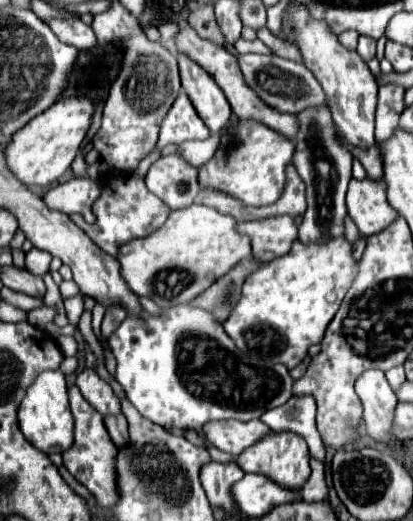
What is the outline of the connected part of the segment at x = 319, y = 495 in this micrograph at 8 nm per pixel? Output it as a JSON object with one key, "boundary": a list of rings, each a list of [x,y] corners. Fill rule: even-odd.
{"boundary":[[[311,457],[311,477],[305,483],[305,487],[301,489],[301,499],[303,501],[327,501],[327,485],[325,485],[325,469],[323,463]]]}

